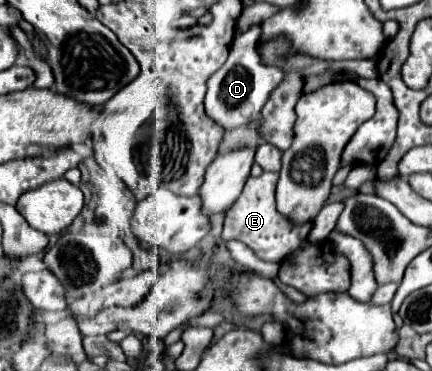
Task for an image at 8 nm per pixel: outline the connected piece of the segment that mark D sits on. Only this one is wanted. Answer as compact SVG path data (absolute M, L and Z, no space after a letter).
M252 24L242 36L238 36L232 44L230 56L226 64L210 76L208 80L208 92L206 92L206 114L212 116L216 124L220 124L224 130L234 130L242 124L252 122L260 108L264 106L264 100L268 100L268 94L276 84L282 80L282 72L278 68L266 68L260 64L260 58L256 56L256 42L260 38L260 24Z

